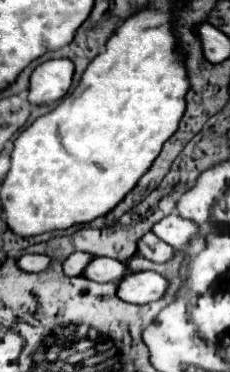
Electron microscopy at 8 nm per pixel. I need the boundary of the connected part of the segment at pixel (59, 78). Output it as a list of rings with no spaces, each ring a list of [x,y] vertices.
[[[54,58],[40,64],[30,76],[30,94],[32,104],[56,102],[66,96],[72,86],[74,62],[70,58]]]

